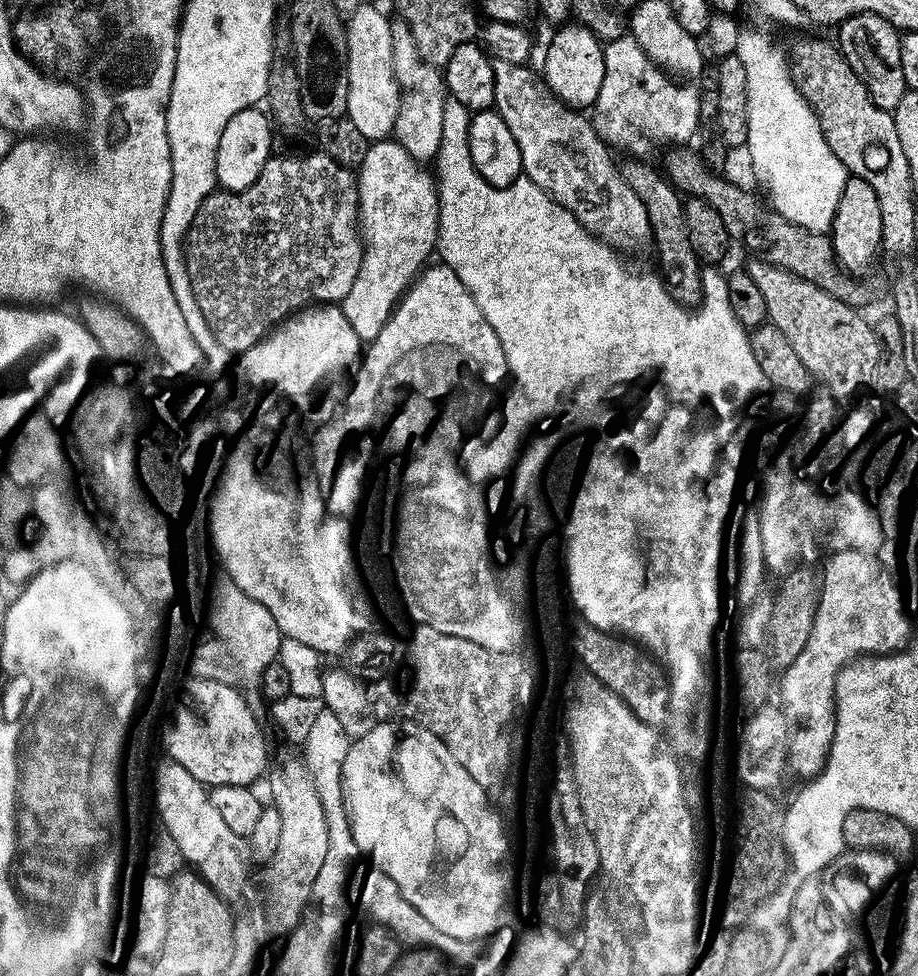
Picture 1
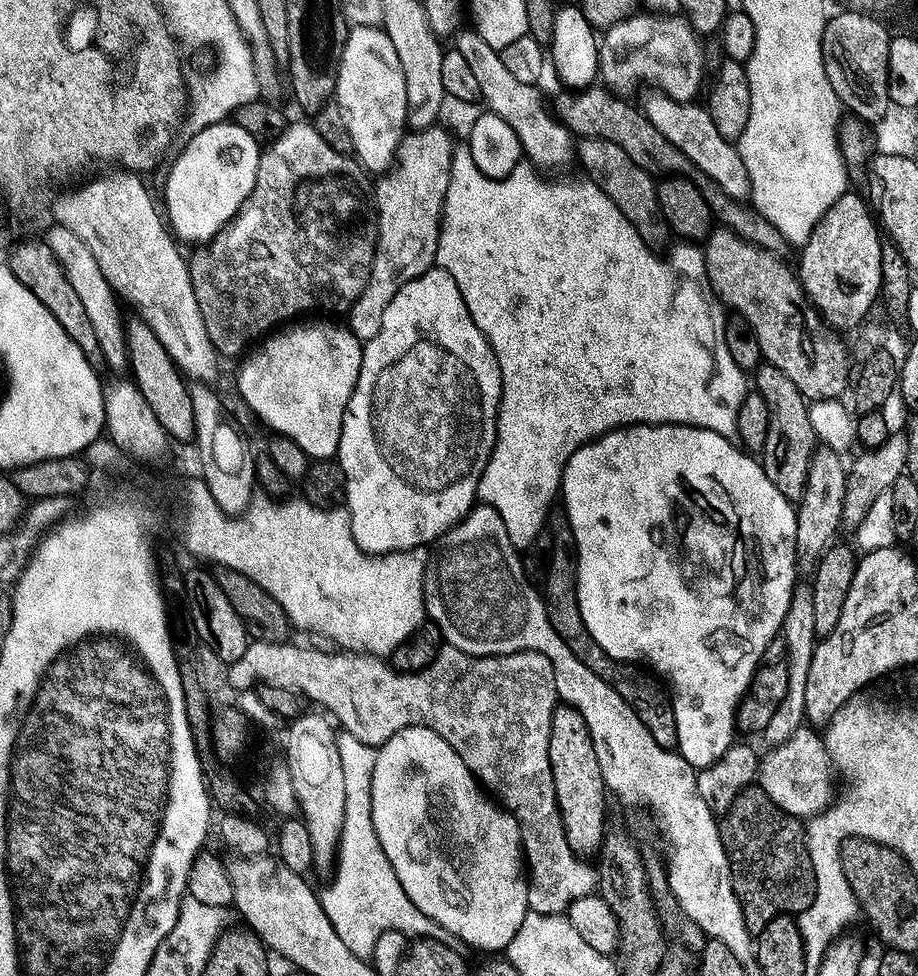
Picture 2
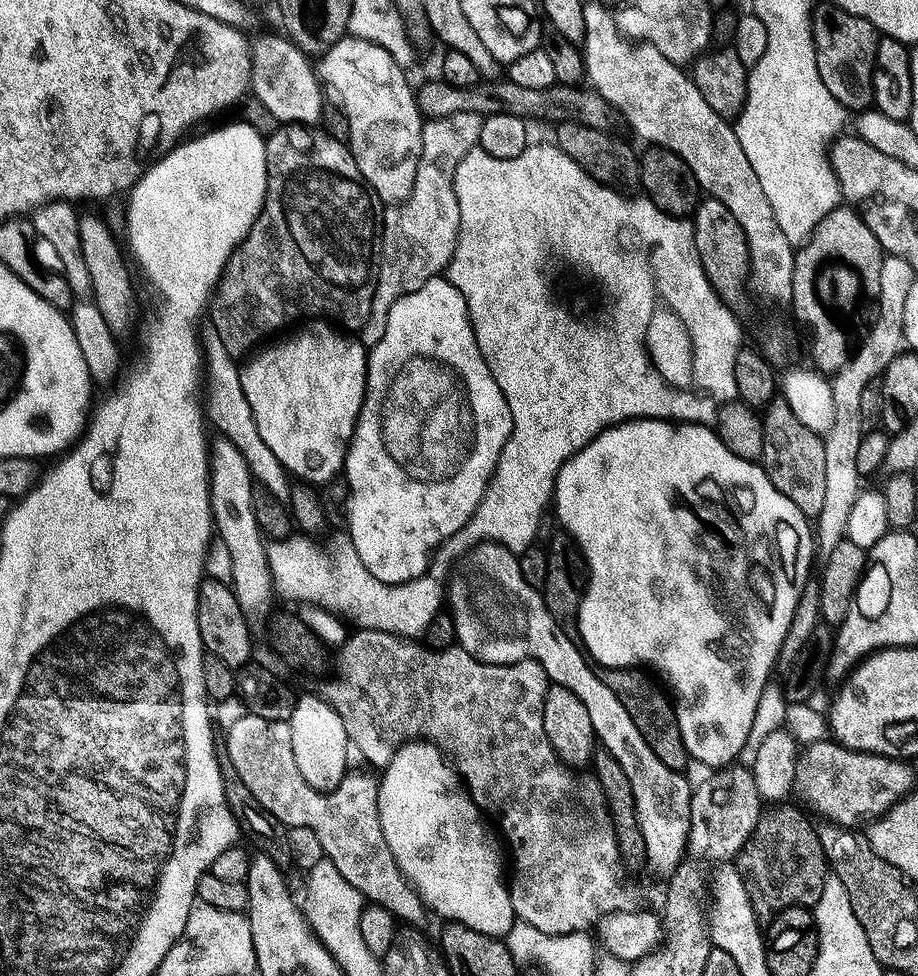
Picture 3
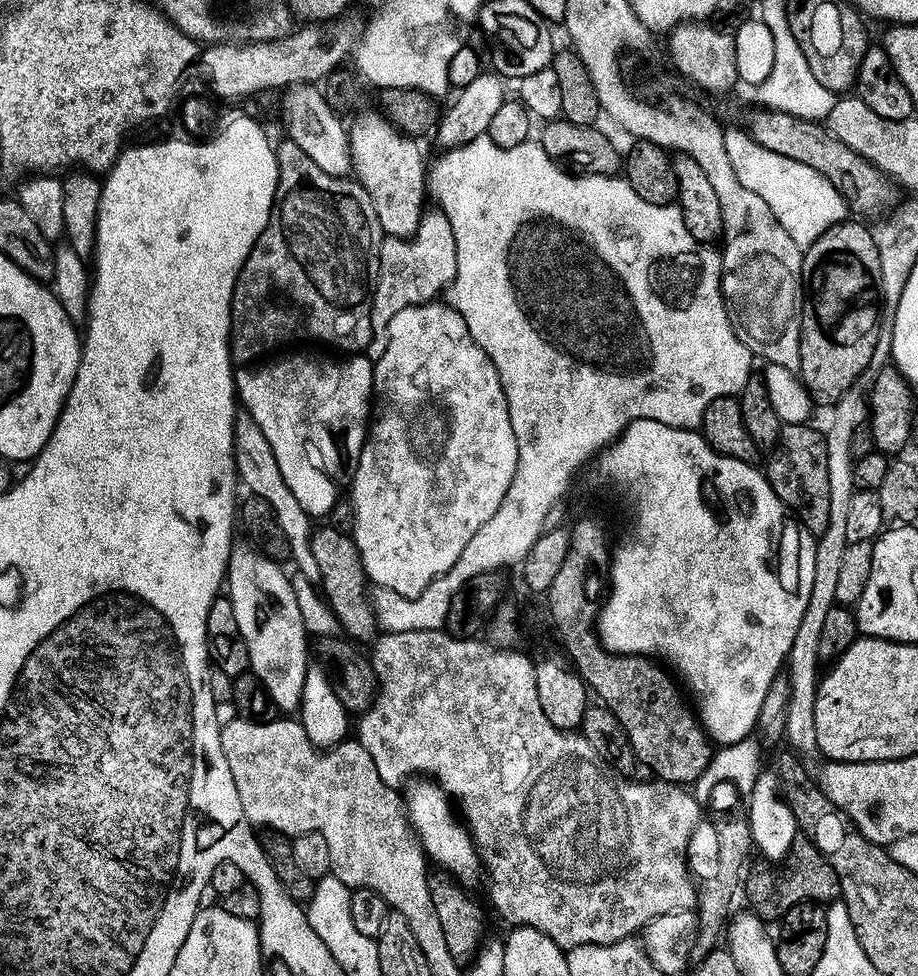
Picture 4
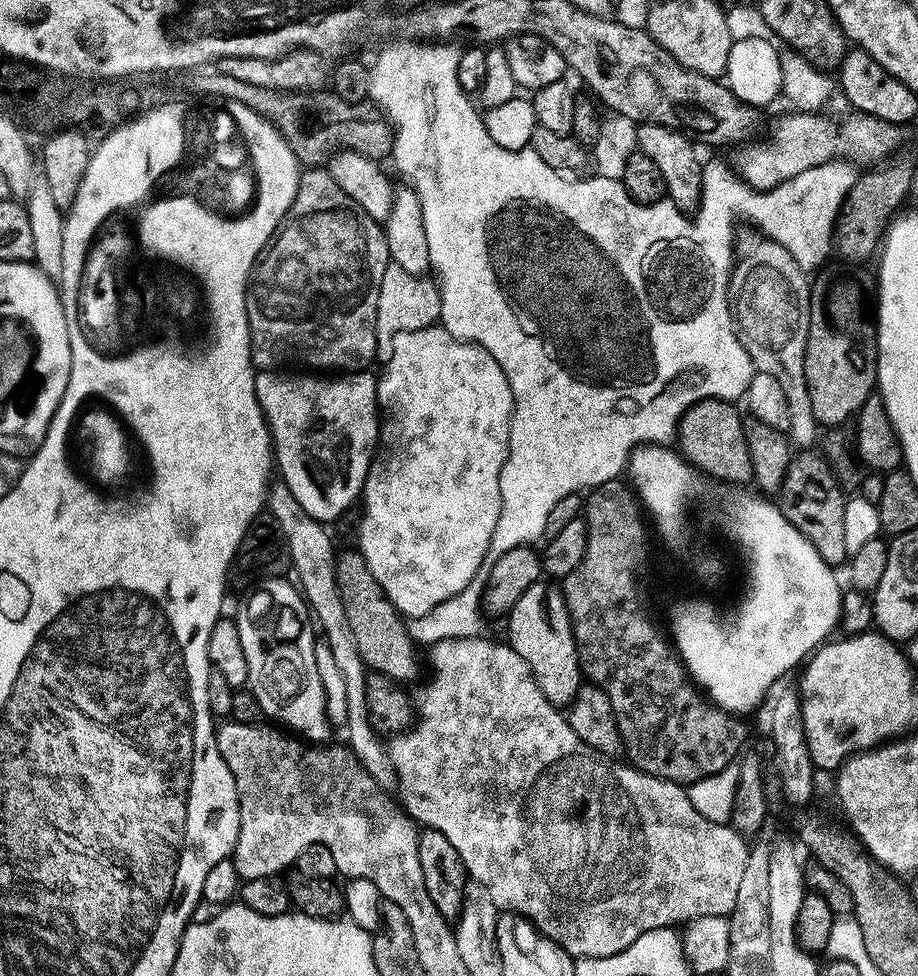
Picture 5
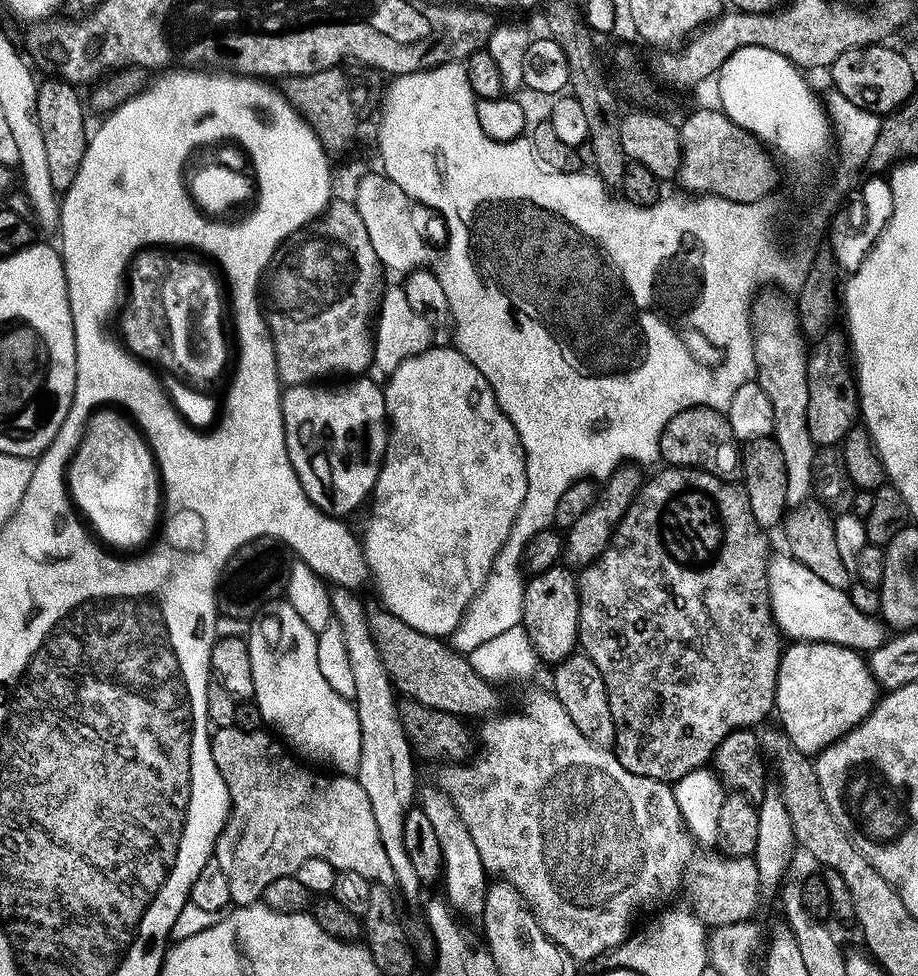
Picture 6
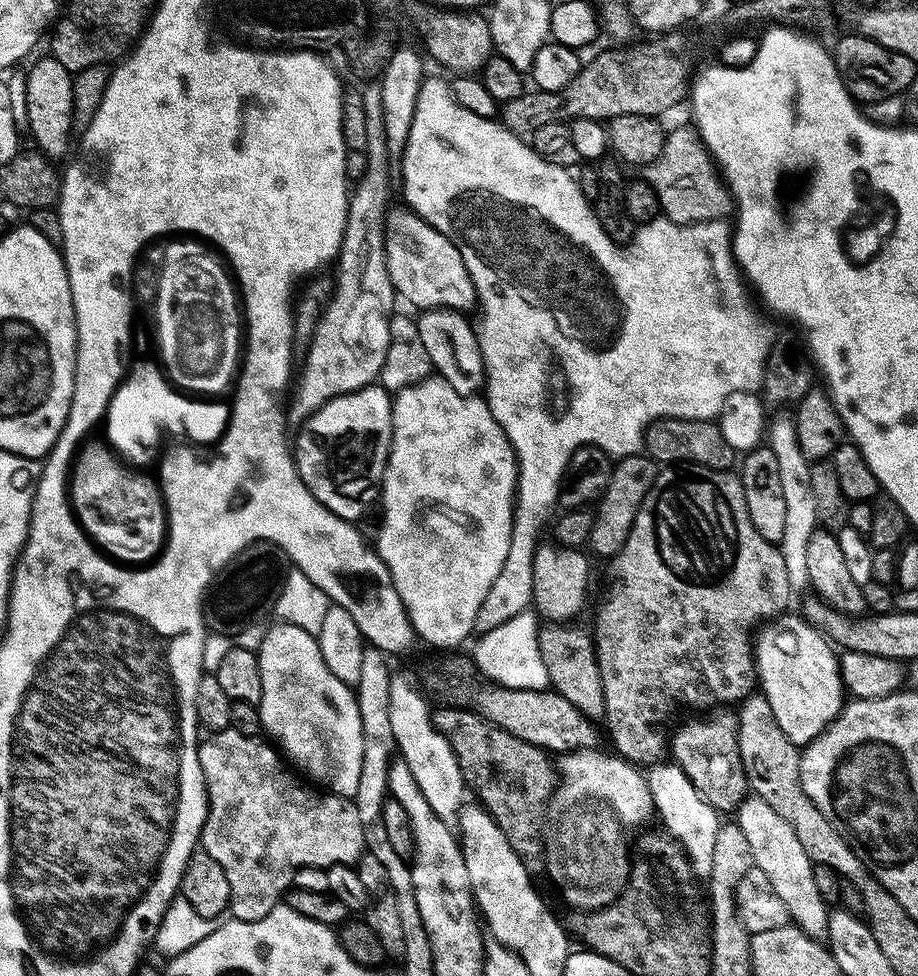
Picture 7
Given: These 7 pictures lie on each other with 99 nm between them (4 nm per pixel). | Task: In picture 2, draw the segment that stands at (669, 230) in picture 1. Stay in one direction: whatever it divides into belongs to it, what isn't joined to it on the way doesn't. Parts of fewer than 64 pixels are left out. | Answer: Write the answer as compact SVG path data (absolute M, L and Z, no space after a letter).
M597 136L583 137L577 143L577 159L582 162L587 177L610 198L626 220L633 222L644 240L651 239L652 228L659 217L657 185L653 175L640 166L620 146Z

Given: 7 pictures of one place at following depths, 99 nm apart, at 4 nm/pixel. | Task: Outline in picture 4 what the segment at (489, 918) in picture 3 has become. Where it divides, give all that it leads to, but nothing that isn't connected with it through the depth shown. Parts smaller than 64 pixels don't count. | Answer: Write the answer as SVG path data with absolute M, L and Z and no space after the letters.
M424 782L421 788L414 789L409 796L406 796L406 811L425 857L437 869L443 870L464 886L471 886L470 884L476 879L481 879L482 865L472 838L468 835L467 827L458 819L446 792L435 783Z

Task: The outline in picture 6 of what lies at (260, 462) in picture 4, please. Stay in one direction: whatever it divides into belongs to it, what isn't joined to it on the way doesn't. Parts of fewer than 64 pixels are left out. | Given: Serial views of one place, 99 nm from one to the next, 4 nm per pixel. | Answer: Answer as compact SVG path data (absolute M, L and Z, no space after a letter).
M339 586L331 589L331 605L334 620L341 627L342 637L345 639L346 651L350 658L351 673L354 674L356 713L358 714L358 726L362 734L362 750L360 761L355 770L355 777L360 781L362 790L366 790L366 798L370 798L370 807L374 810L374 823L378 826L378 834L382 846L386 846L386 858L390 858L390 866L394 866L394 874L397 881L408 888L420 888L421 882L415 876L414 868L411 866L410 857L403 845L403 822L408 809L413 807L414 797L417 795L416 768L412 765L412 752L414 748L409 743L408 736L400 724L400 716L397 712L398 696L394 691L391 677L388 676L386 666L380 657L378 646L375 645L368 625L366 606L360 602L357 593L351 588Z

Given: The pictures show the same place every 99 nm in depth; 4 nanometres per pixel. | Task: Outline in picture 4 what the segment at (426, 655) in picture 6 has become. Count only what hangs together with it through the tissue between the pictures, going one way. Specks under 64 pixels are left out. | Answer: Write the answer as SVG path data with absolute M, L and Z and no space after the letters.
M317 525L312 531L311 550L314 562L318 565L319 587L322 586L335 618L345 631L342 632L357 643L373 641L378 632L376 613L366 590L368 579L355 539L349 533L344 534L332 526Z

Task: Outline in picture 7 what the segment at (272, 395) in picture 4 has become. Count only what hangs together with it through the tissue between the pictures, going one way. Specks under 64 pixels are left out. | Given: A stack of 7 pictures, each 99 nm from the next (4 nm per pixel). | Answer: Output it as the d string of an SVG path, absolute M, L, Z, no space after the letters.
M375 382L354 393L334 397L300 424L298 431L300 433L296 440L294 436L294 459L310 494L314 494L314 498L322 502L322 506L344 520L359 521L359 516L375 500L377 503L381 495L384 472L392 449L392 396L388 389Z

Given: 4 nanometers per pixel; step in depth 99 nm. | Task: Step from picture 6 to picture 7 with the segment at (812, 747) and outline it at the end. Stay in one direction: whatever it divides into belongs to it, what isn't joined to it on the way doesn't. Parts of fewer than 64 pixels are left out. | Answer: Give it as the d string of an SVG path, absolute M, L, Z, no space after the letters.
M781 614L765 623L764 628L760 632L760 637L754 640L754 667L758 677L759 691L766 698L766 702L770 704L770 710L774 712L774 718L778 720L778 726L782 728L782 734L786 734L786 738L790 738L790 742L797 746L809 744L815 736L819 736L837 716L840 715L841 708L846 703L846 689L842 681L840 681L840 666L837 653L832 653L833 645L822 635L821 629L808 623L803 615L788 616L789 614Z

